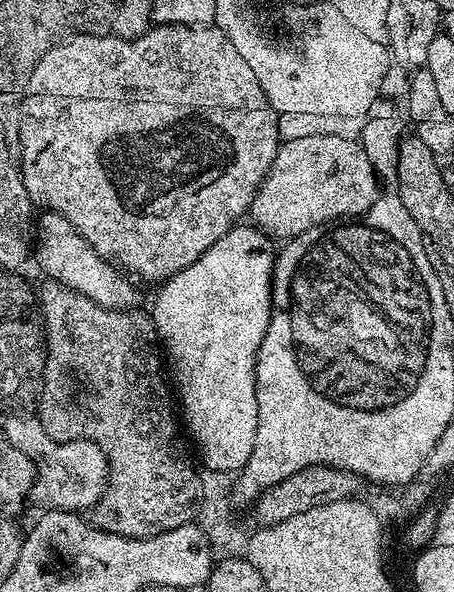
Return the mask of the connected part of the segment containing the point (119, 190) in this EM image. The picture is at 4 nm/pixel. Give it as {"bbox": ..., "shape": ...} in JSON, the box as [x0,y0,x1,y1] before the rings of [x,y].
{"bbox":[18,24,282,284],"shape":[[[156,24],[137,38],[122,38],[112,32],[76,34],[73,38],[65,38],[52,46],[42,60],[38,60],[30,76],[30,84],[21,97],[18,113],[20,150],[24,153],[19,155],[18,167],[30,200],[37,207],[70,220],[70,224],[74,224],[76,231],[87,240],[88,246],[94,248],[94,252],[98,252],[98,256],[137,279],[145,278],[155,284],[162,284],[182,272],[182,268],[194,264],[194,260],[198,260],[202,252],[210,248],[210,244],[222,240],[222,236],[226,236],[226,232],[243,219],[240,217],[243,214],[245,217],[251,211],[258,188],[264,183],[264,177],[270,172],[282,145],[276,113],[268,103],[266,92],[262,92],[258,84],[258,76],[254,76],[250,64],[242,60],[238,48],[230,44],[223,30],[215,24]]]}

